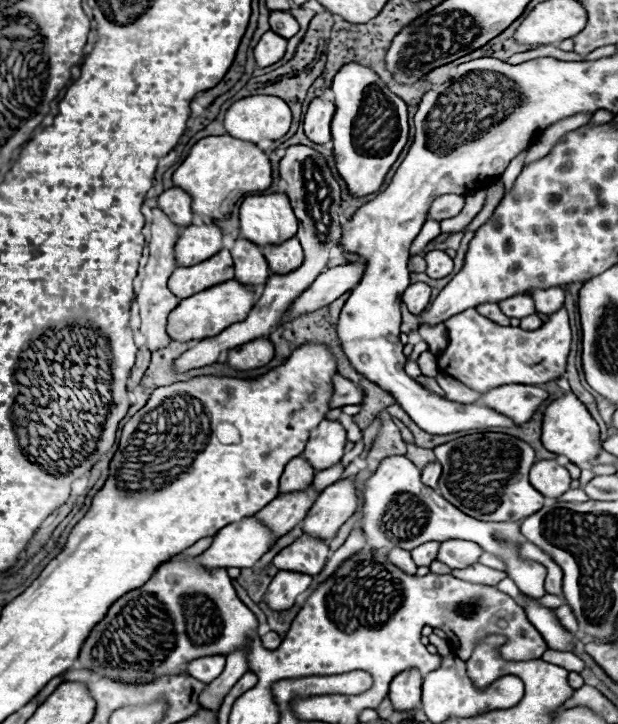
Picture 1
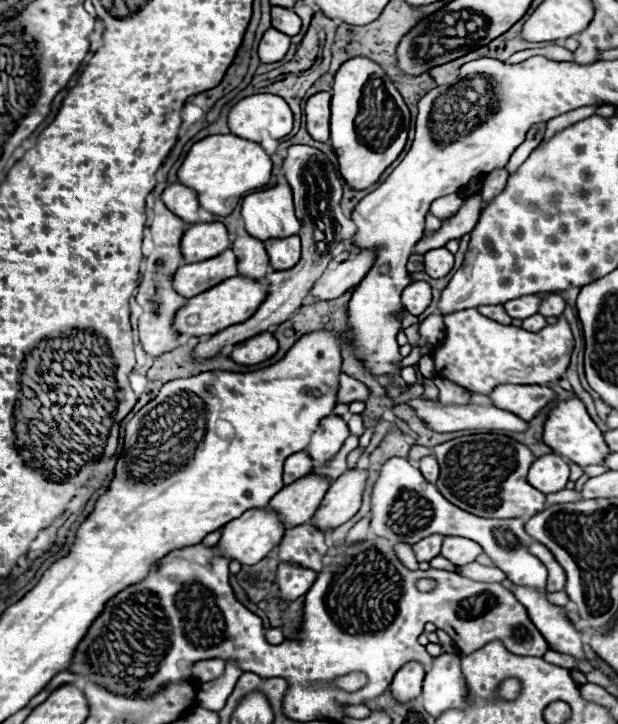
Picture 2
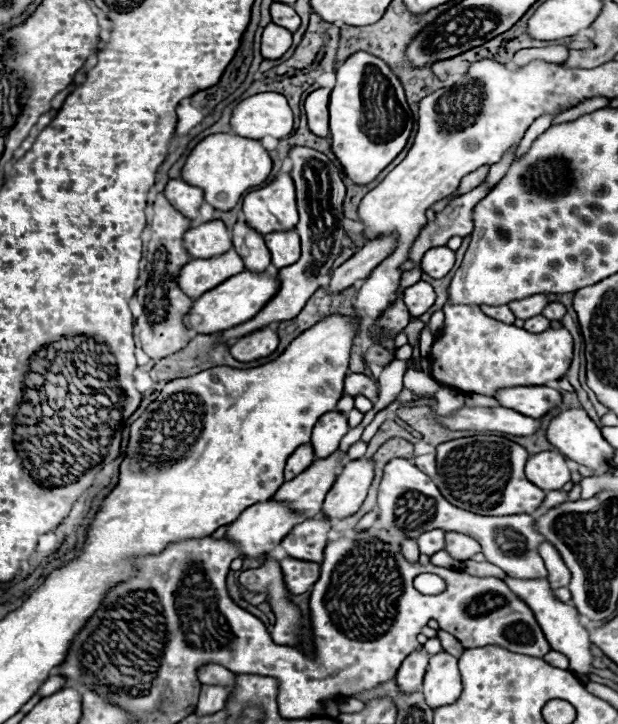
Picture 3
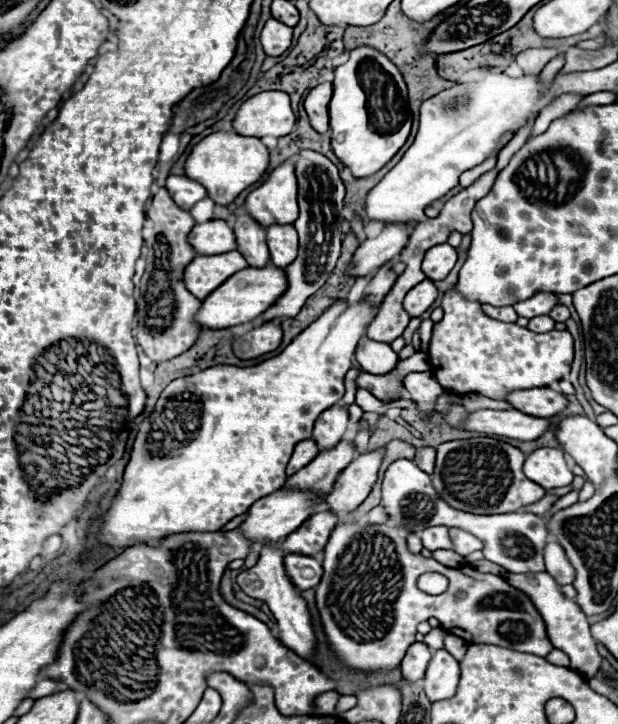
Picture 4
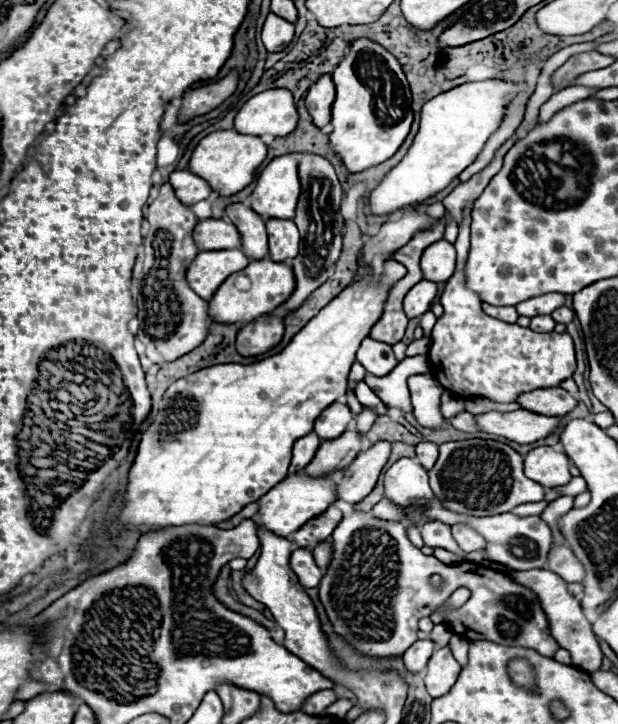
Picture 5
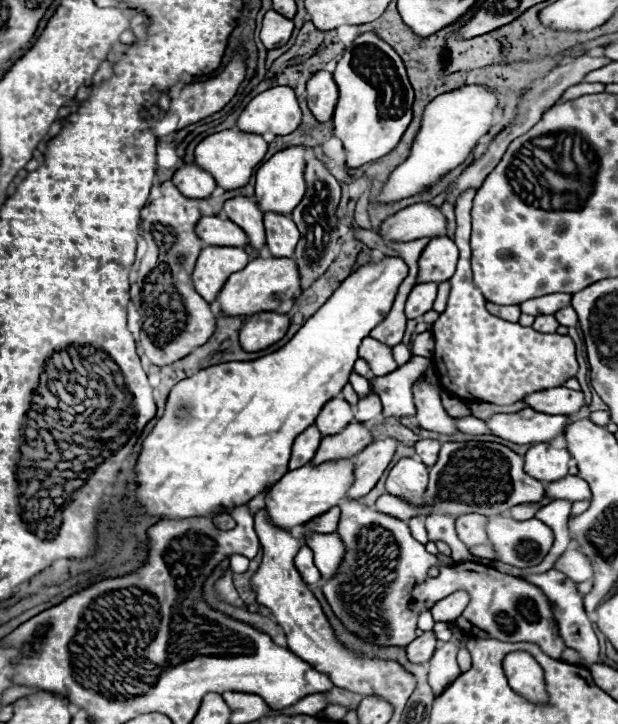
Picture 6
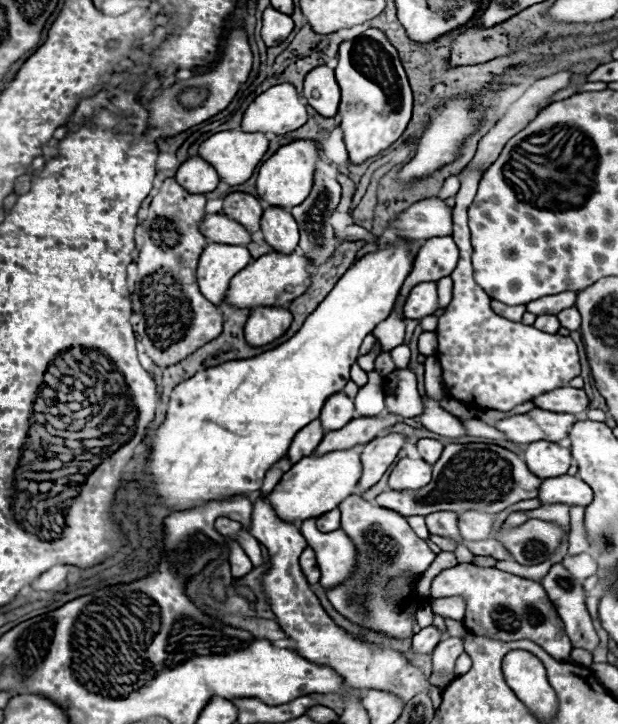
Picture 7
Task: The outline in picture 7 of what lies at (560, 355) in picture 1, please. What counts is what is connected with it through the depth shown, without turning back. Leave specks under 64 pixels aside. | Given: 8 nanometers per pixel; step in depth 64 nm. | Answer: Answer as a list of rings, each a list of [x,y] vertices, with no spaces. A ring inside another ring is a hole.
[[[468,166],[460,172],[462,186],[456,196],[452,232],[452,238],[460,246],[460,262],[452,272],[452,302],[438,320],[438,362],[448,396],[460,402],[474,402],[474,406],[480,408],[508,412],[518,404],[530,402],[538,394],[568,386],[568,382],[580,374],[580,358],[570,336],[548,334],[494,314],[490,296],[474,282],[466,210],[476,196],[482,174],[482,170],[470,170]]]

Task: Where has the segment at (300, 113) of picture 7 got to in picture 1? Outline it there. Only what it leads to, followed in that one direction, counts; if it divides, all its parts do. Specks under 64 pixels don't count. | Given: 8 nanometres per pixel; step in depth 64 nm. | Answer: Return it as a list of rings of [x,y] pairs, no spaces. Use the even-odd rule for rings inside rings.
[[[264,94],[248,96],[248,98],[234,102],[228,108],[226,118],[224,118],[224,126],[230,136],[246,140],[246,142],[254,142],[254,144],[258,144],[264,138],[268,138],[268,140],[282,138],[290,130],[290,124],[292,124],[292,112],[290,112],[288,104],[278,96],[264,96]]]

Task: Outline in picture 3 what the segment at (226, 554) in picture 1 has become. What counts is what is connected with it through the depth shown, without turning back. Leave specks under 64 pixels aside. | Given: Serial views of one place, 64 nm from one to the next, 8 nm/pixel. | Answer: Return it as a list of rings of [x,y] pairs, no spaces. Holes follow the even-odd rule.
[[[272,498],[266,500],[266,502],[258,502],[254,506],[250,506],[246,512],[240,514],[238,520],[234,520],[228,528],[228,534],[226,538],[236,542],[242,550],[242,556],[250,556],[250,558],[258,558],[258,556],[264,556],[268,554],[274,546],[280,544],[280,540],[296,526],[300,524],[304,518],[294,512],[286,502],[274,502]]]

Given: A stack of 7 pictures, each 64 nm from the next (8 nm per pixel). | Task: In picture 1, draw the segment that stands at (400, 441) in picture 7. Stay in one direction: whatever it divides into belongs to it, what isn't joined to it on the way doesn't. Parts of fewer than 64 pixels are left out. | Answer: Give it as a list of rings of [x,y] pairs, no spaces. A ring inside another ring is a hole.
[[[342,478],[324,488],[318,502],[302,522],[302,530],[314,538],[330,540],[338,528],[356,512],[358,496],[354,478]]]

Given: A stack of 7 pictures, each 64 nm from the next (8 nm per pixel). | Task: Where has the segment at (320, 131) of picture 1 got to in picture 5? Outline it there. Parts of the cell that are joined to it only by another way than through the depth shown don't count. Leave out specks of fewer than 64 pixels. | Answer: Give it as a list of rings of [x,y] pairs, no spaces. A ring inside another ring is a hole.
[[[322,74],[306,92],[306,106],[310,116],[314,118],[314,124],[318,128],[324,128],[330,122],[330,110],[332,102],[336,98],[336,86],[328,74]]]

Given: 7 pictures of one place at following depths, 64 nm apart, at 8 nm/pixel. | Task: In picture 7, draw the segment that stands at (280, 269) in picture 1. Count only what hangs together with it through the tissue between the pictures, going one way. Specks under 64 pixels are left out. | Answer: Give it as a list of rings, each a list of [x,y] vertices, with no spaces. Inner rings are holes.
[[[266,208],[262,214],[260,230],[264,240],[278,252],[292,252],[298,246],[298,226],[286,208]]]

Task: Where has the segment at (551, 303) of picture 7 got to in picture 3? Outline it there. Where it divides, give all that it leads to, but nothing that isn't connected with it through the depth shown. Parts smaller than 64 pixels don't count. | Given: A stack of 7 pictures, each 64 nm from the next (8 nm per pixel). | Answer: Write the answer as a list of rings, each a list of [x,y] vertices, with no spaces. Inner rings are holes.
[[[534,294],[526,300],[516,300],[516,302],[510,302],[510,310],[516,314],[516,318],[532,318],[532,316],[538,316],[542,314],[544,306],[548,306],[550,298],[546,294]]]

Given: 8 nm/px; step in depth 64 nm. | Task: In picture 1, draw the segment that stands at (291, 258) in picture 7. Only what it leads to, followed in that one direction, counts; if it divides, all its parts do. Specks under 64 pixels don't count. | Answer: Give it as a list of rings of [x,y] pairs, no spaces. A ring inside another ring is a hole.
[[[226,280],[218,286],[202,290],[190,298],[184,298],[168,316],[168,328],[166,328],[168,336],[178,342],[204,340],[216,336],[226,326],[232,326],[232,322],[242,322],[248,316],[248,312],[254,308],[256,300],[258,300],[256,290],[240,284],[238,280]]]

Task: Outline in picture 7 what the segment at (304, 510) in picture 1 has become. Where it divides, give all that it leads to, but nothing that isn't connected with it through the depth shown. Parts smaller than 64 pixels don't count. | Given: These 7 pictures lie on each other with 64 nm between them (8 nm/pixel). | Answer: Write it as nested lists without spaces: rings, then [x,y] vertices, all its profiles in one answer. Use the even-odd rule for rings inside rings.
[[[386,412],[378,418],[354,418],[346,426],[342,426],[342,430],[326,432],[322,442],[316,448],[316,454],[344,450],[344,448],[352,448],[356,444],[368,444],[372,438],[378,436],[380,430],[390,428],[402,420],[404,420],[402,416],[390,414],[390,412]]]

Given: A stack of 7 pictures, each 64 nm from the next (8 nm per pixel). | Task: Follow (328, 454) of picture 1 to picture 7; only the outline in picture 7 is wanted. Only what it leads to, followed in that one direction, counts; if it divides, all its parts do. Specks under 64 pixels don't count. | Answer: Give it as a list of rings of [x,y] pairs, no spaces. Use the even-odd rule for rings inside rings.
[[[344,392],[332,394],[324,402],[324,408],[322,408],[322,414],[320,414],[320,422],[322,422],[324,432],[338,430],[346,422],[350,422],[352,418],[354,418],[354,402]]]

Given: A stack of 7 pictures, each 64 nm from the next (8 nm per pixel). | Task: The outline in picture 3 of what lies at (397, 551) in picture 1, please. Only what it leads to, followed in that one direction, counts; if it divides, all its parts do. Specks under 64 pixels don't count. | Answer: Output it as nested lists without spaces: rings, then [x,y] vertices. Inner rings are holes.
[[[406,538],[404,542],[402,542],[402,554],[408,558],[408,560],[418,560],[418,556],[420,556],[420,552],[418,552],[418,542],[414,540],[414,538]]]

